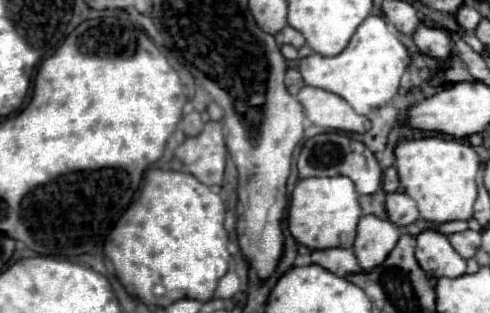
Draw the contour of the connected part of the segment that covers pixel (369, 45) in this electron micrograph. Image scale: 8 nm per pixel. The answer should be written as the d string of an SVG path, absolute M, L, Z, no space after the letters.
M369 16L357 28L347 48L333 58L321 54L309 54L301 60L299 72L305 84L323 88L327 92L335 92L343 100L347 100L355 112L367 114L375 108L385 106L399 90L401 78L411 66L411 54L407 46L399 40L399 36L387 26L383 16Z

